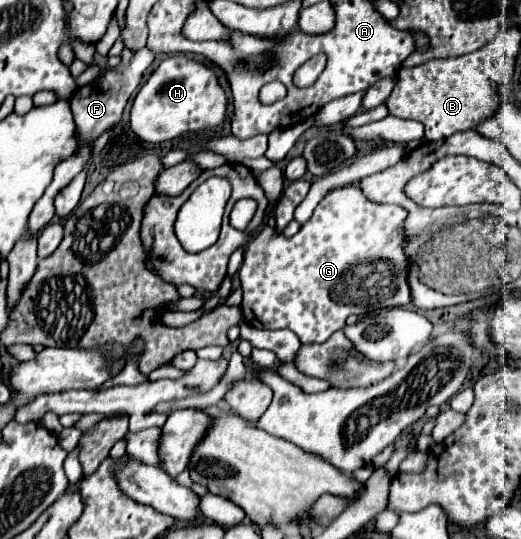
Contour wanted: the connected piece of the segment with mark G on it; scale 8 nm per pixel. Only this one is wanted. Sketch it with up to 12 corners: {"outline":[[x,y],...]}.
{"outline":[[329,191],[243,253],[249,325],[323,343],[411,305],[407,209]]}

